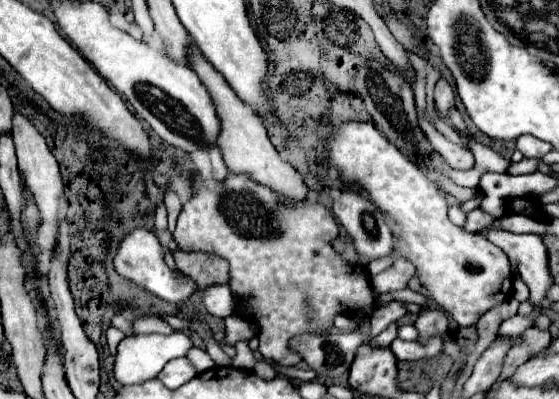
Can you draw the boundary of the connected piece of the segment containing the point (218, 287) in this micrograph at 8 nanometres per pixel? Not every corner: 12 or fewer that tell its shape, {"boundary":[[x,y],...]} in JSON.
{"boundary":[[227,284],[203,288],[207,312],[227,318],[235,298]]}

